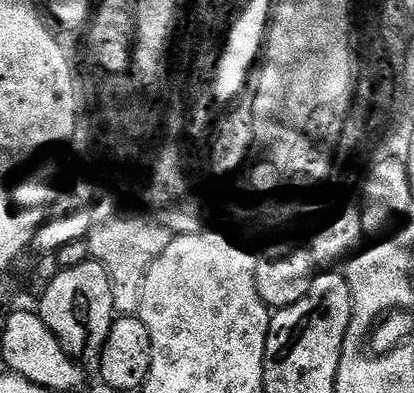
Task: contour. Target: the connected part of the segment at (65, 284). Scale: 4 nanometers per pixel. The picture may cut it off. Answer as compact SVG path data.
M88 258L79 266L59 271L38 304L39 317L70 356L83 362L98 361L99 352L105 346L105 338L117 316L111 280L98 261Z

